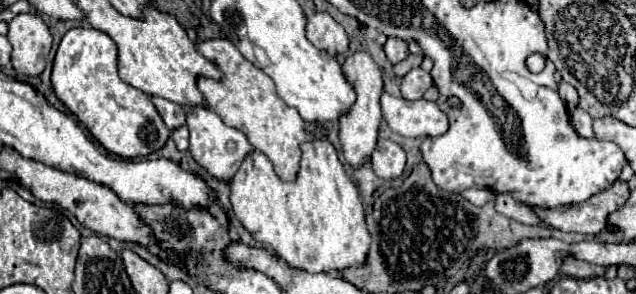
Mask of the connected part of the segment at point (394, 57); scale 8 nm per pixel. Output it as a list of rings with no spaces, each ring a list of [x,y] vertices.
[[[388,37],[388,41],[384,43],[384,51],[386,51],[386,57],[392,65],[400,63],[402,59],[406,59],[410,55],[408,43],[404,39],[394,39],[394,37]]]

